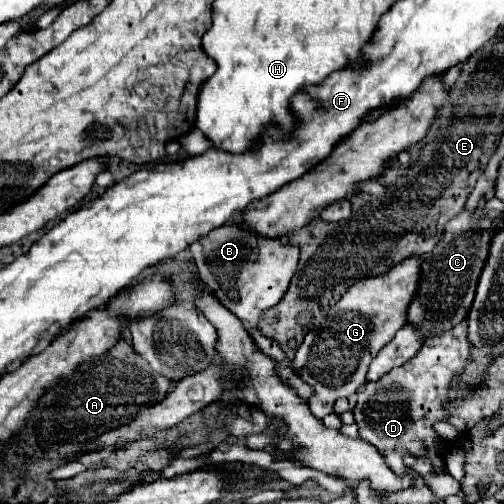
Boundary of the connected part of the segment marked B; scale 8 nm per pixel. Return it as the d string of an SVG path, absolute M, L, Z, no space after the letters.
M242 219L232 221L234 223L222 225L208 233L208 237L190 245L190 253L198 267L198 275L214 291L214 295L226 309L230 309L242 323L248 323L252 327L250 335L254 337L258 349L268 357L276 359L278 363L288 365L284 351L272 339L264 337L256 325L262 311L274 307L284 297L290 279L296 271L300 249L296 245L282 243L280 237L270 239L258 235L256 231L244 229L240 223Z

